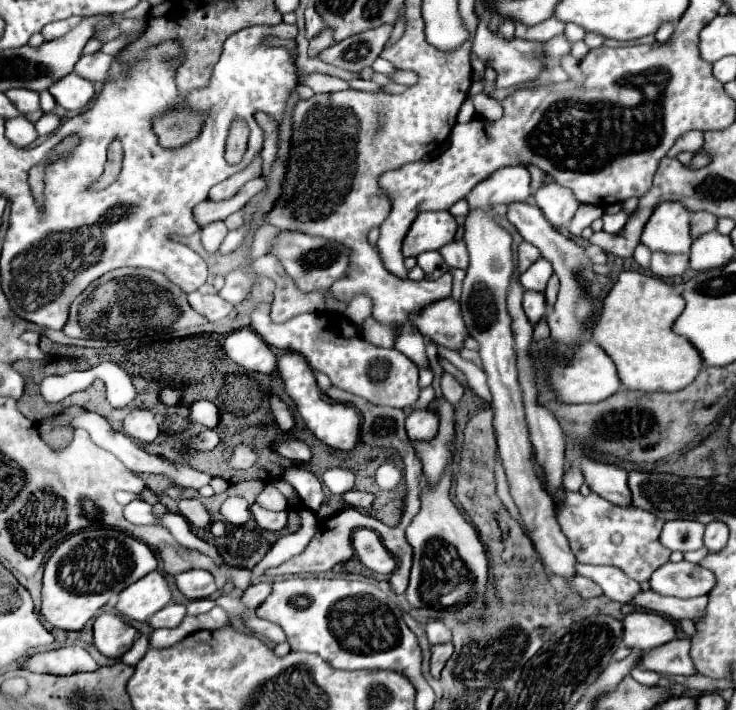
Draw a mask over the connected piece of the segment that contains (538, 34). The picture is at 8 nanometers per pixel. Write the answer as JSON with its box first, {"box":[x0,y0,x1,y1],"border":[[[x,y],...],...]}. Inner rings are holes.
{"box":[515,18,565,40],"border":[[[551,18],[551,20],[545,20],[541,24],[535,24],[535,26],[525,26],[525,24],[517,24],[517,30],[515,30],[515,36],[523,38],[523,40],[551,40],[553,36],[559,36],[563,34],[565,30],[565,24],[557,18]]]}

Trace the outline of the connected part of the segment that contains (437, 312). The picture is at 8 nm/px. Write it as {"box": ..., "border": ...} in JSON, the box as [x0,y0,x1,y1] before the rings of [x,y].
{"box":[411,298,469,352],"border":[[[453,298],[429,304],[427,308],[411,316],[411,324],[415,324],[419,332],[431,338],[435,344],[457,352],[463,348],[463,342],[469,336],[459,302],[455,302]]]}

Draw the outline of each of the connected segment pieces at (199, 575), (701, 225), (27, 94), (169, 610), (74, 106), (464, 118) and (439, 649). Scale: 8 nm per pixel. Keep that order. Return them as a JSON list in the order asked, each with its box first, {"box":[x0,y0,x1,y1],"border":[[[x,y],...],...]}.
[{"box":[177,570,217,600],"border":[[[187,570],[187,572],[181,572],[177,576],[177,586],[189,600],[209,598],[211,594],[217,592],[215,580],[213,580],[213,576],[207,570]]]},{"box":[691,212,719,238],"border":[[[695,212],[695,214],[691,216],[691,236],[693,236],[693,238],[699,238],[701,234],[715,230],[717,220],[719,220],[719,218],[713,216],[713,214],[709,214],[709,212]]]},{"box":[5,88,39,114],"border":[[[9,88],[9,90],[5,92],[5,96],[7,96],[23,114],[33,112],[33,110],[39,108],[39,96],[37,96],[35,92],[31,92],[31,90],[27,90],[27,88]]]},{"box":[149,604,187,628],"border":[[[169,604],[167,608],[151,616],[149,622],[153,628],[177,628],[185,616],[187,616],[187,610],[183,604]]]},{"box":[49,74,95,110],"border":[[[69,74],[55,82],[49,92],[65,110],[83,110],[95,96],[93,84],[77,74]]]},{"box":[456,98,475,123],"border":[[[467,98],[458,112],[456,119],[457,123],[467,123],[474,118],[473,116],[475,114],[475,107],[473,106],[473,103],[471,102],[470,98]]]},{"box":[431,644,453,678],"border":[[[437,644],[431,646],[431,674],[433,678],[439,678],[445,662],[449,660],[449,656],[453,654],[453,644]]]}]

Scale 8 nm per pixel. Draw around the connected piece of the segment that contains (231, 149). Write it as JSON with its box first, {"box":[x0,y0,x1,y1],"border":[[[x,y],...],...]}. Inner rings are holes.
{"box":[225,122,249,164],"border":[[[235,122],[231,126],[229,140],[227,140],[227,148],[225,148],[225,158],[227,158],[229,164],[241,162],[243,154],[247,152],[247,138],[249,138],[247,126],[243,122]]]}

